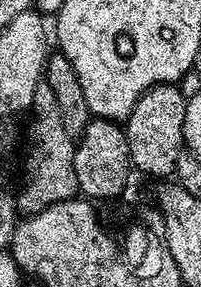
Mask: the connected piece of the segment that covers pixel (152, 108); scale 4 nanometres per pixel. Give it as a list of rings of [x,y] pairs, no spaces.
[[[176,84],[156,85],[147,90],[135,103],[128,121],[124,122],[125,138],[129,144],[129,160],[132,168],[153,177],[168,178],[172,174],[185,144],[185,102]]]

